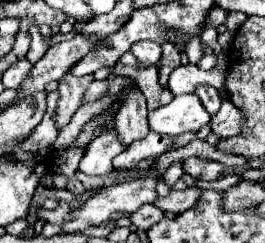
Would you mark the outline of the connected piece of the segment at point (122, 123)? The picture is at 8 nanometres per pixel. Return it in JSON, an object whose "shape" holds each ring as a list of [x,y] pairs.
{"shape":[[[127,84],[123,88],[123,100],[121,108],[115,116],[115,126],[121,132],[121,140],[125,138],[127,146],[133,140],[139,140],[149,132],[147,126],[147,106],[145,106],[145,96],[139,92],[137,86]]]}

